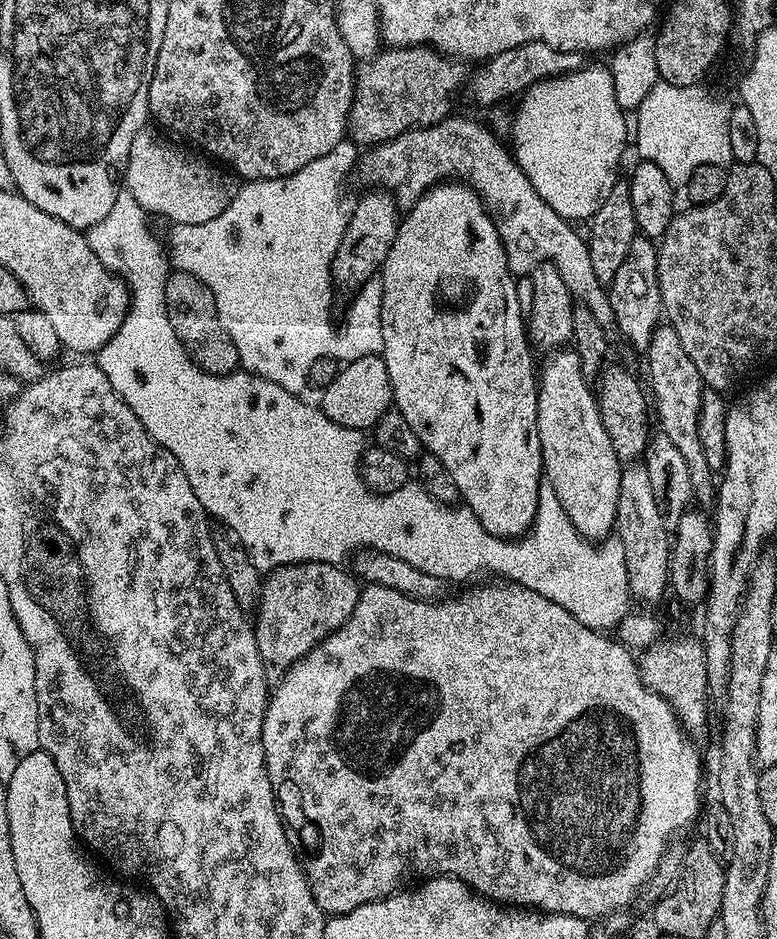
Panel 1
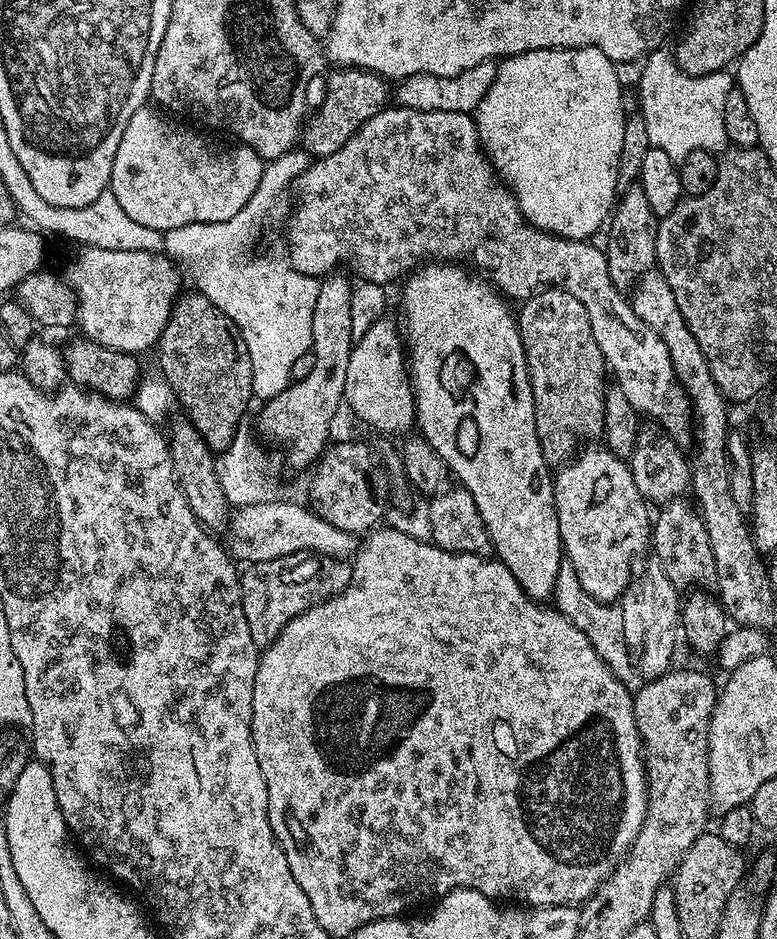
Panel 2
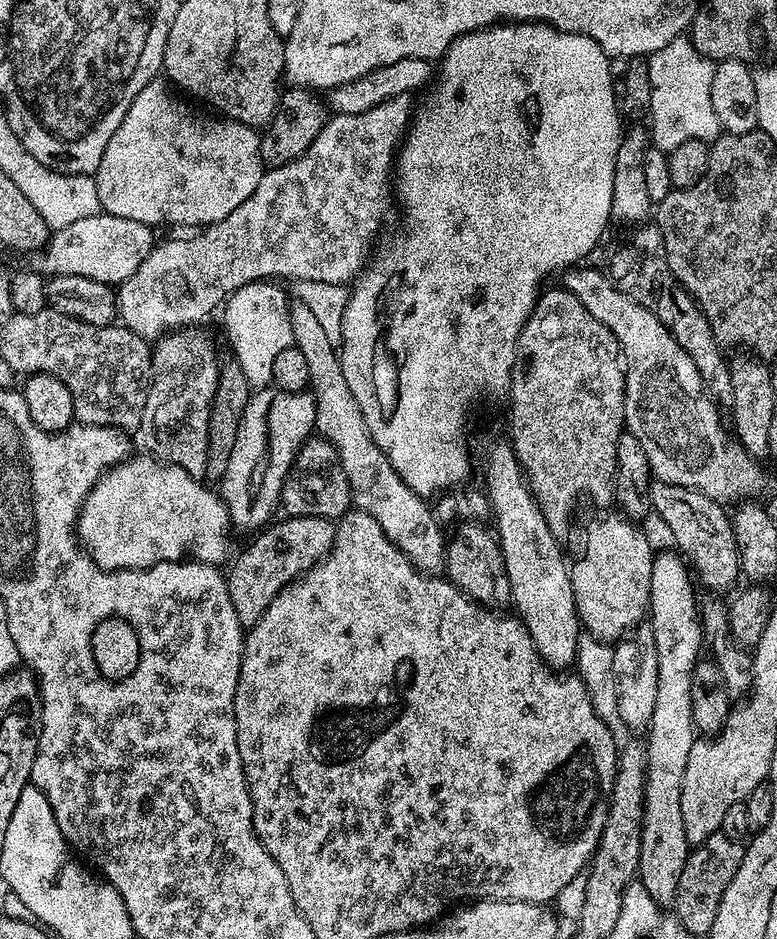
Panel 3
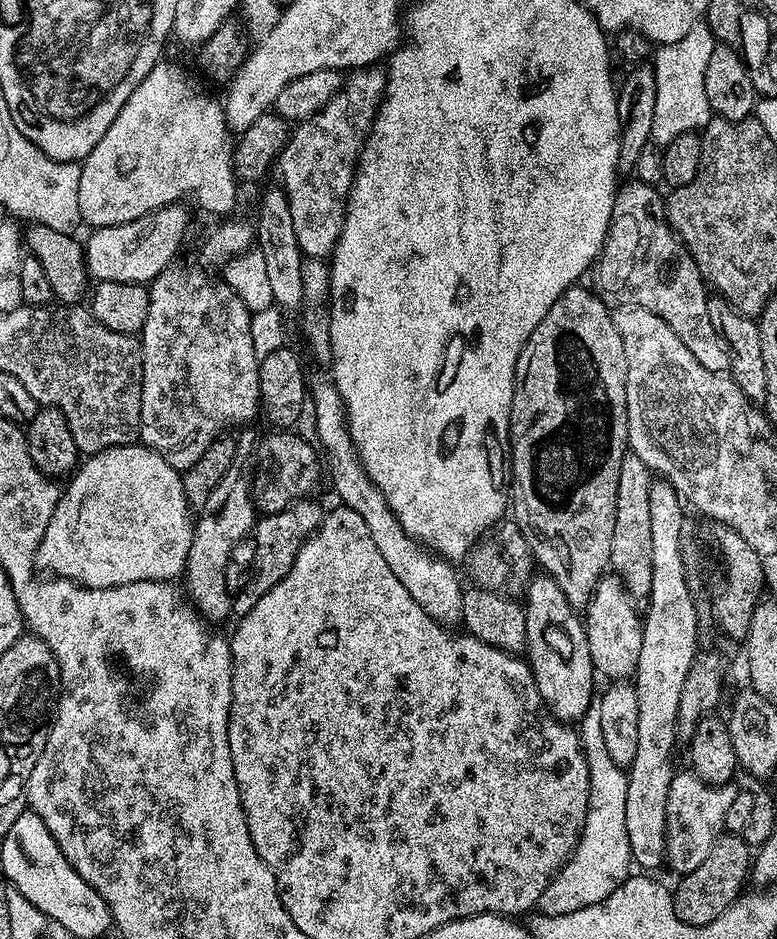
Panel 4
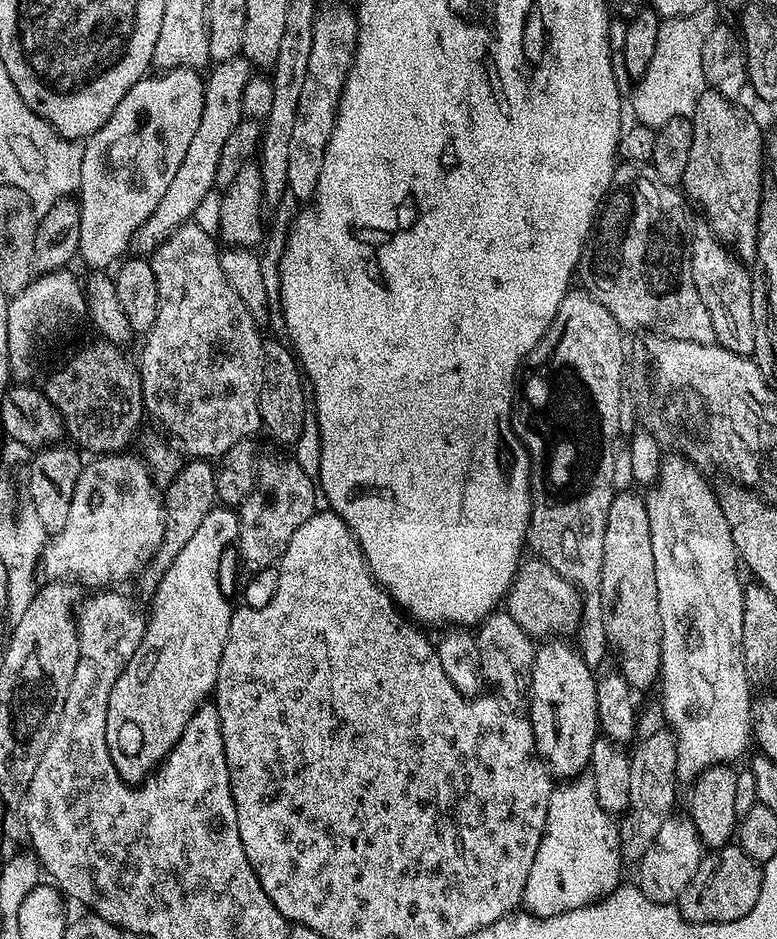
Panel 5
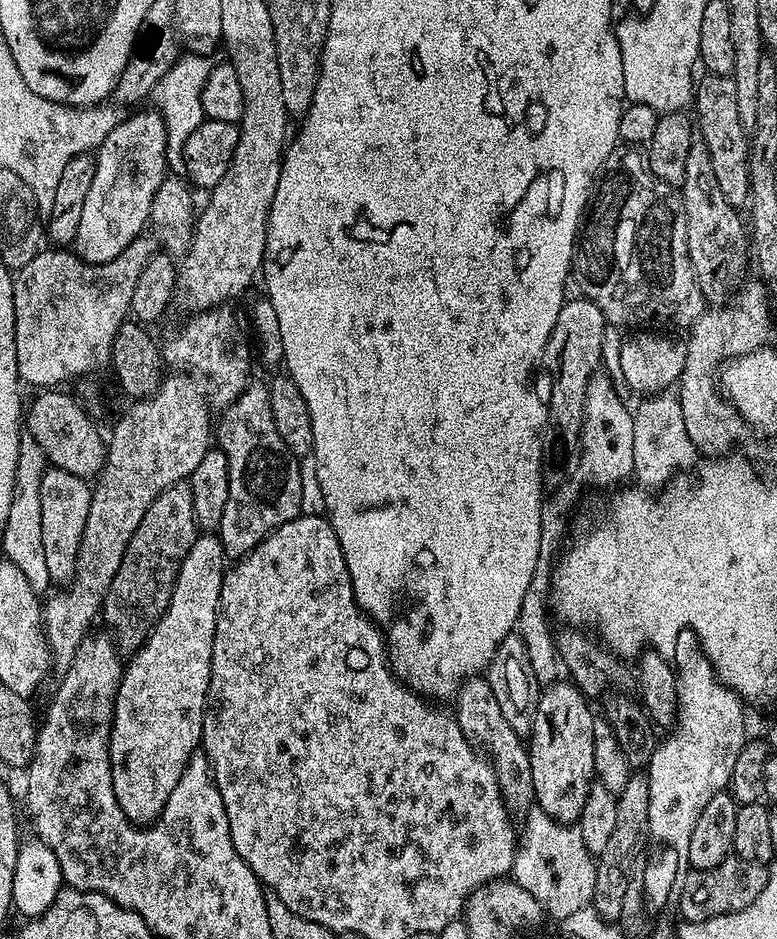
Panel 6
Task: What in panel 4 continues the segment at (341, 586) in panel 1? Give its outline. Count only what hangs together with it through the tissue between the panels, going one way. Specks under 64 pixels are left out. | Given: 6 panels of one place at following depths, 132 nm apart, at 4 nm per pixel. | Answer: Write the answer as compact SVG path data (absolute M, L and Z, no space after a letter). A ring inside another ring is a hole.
M305 498L296 500L289 508L284 508L281 512L269 512L261 515L254 525L254 537L256 536L256 553L252 556L252 573L248 576L248 581L244 584L244 589L240 593L235 593L232 601L232 612L237 617L245 616L294 566L294 558L298 554L301 544L320 527L326 515L325 509L320 509L315 504L315 499Z

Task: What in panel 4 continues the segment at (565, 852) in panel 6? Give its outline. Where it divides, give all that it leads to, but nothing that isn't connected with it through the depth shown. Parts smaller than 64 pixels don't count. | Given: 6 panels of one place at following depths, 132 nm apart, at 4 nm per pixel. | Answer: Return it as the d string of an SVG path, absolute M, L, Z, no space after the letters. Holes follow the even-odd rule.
M592 703L586 714L578 721L580 745L584 747L584 757L590 774L590 798L584 828L580 832L580 841L571 856L542 890L538 905L539 911L546 916L574 914L585 906L594 906L606 898L619 884L627 880L633 867L630 838L626 834L626 786L628 773L615 764L606 750L602 735L600 706Z

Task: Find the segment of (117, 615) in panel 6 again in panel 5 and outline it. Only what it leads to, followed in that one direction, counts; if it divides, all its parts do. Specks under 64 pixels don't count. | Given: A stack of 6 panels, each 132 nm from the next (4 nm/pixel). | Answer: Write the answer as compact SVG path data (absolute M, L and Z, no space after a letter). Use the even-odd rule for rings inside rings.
M192 458L181 467L174 479L167 485L163 493L164 498L164 537L160 545L156 547L151 560L140 569L138 581L140 580L140 592L144 598L150 598L158 590L158 582L166 574L170 562L178 558L178 550L186 546L186 541L198 531L202 518L206 518L208 511L217 503L216 499L216 474L217 469L212 468L207 459Z

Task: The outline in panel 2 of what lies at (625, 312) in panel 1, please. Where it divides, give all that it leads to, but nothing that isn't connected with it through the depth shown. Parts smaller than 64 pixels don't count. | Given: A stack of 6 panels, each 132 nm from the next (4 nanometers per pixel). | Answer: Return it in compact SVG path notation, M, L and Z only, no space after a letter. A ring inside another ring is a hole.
M638 182L619 193L610 216L610 227L607 229L608 244L606 243L610 282L614 282L619 292L631 293L642 277L653 271L656 263L657 223L658 218L654 210L650 210L650 202ZM611 224L612 229L610 229Z

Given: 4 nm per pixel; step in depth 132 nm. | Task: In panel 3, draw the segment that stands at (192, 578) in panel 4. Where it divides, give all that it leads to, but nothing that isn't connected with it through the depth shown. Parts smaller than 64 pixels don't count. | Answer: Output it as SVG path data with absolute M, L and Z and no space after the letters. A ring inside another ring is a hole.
M275 386L267 387L249 395L246 410L238 422L238 438L234 442L234 450L230 450L230 462L226 462L226 474L218 481L218 495L228 507L231 527L241 528L244 532L251 528L263 529L277 515L276 508L278 512L281 507L282 486L286 482L288 471L296 461L300 447L313 435L316 427L316 399L311 391L284 392Z

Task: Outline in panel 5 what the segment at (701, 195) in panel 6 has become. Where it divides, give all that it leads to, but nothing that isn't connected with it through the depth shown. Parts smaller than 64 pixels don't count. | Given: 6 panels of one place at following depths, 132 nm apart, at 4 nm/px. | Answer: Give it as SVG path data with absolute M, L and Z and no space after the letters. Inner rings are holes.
M703 230L691 237L690 274L694 278L694 290L710 314L716 343L739 356L751 357L754 350L754 306L752 305L752 273L745 261L739 260L711 230Z

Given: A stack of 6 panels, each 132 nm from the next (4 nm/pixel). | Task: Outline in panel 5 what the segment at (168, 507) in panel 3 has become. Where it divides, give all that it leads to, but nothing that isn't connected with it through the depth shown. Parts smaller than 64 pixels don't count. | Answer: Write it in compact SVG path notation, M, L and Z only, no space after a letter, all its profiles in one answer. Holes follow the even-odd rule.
M100 454L95 458L89 459L85 463L82 474L78 478L78 486L74 490L74 502L70 502L70 518L66 518L66 526L62 526L62 530L55 533L44 546L44 558L42 561L43 575L48 575L49 581L67 580L69 582L79 582L81 585L87 586L90 584L93 588L99 586L112 586L115 580L124 580L127 576L135 577L140 569L144 567L152 558L156 547L162 542L164 537L164 498L161 489L158 487L157 481L154 479L151 472L148 470L147 464L139 455L124 456L128 454Z

